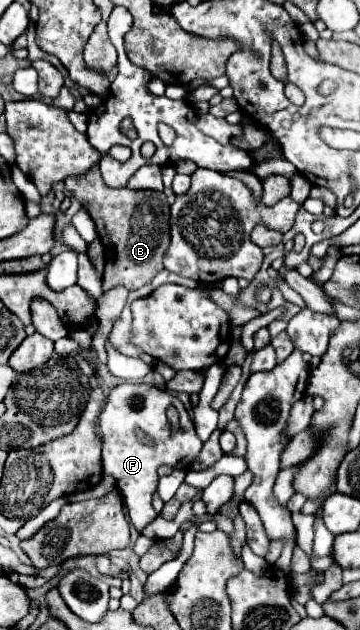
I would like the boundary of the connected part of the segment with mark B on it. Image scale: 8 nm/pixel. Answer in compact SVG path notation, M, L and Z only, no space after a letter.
M93 166L88 174L78 178L66 178L66 190L88 208L90 218L96 224L96 232L104 246L106 266L102 276L102 290L124 286L128 290L142 288L160 270L166 248L170 246L170 204L164 192L154 190L128 190L108 188L100 176L99 166Z

